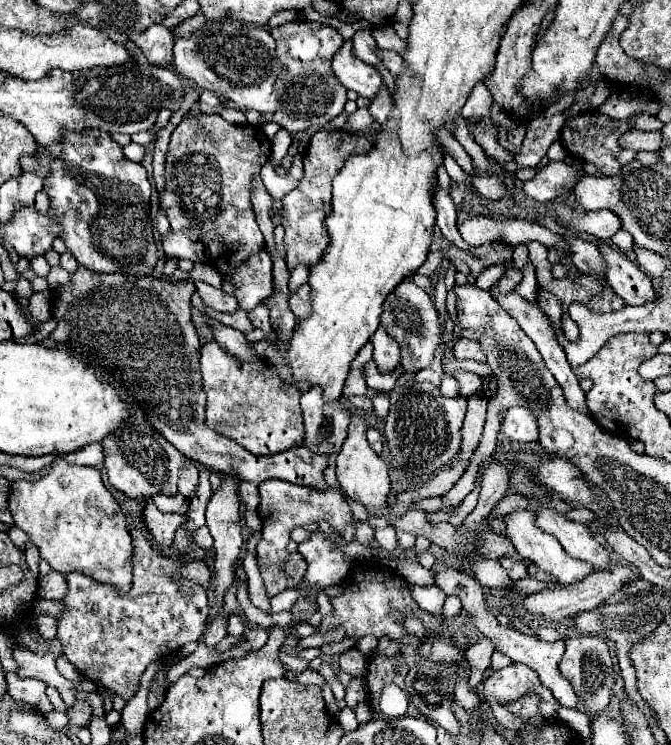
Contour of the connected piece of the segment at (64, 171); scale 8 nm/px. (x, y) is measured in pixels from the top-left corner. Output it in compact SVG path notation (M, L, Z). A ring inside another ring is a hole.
M85 129L79 133L67 133L61 141L63 151L49 165L43 191L49 197L47 215L55 217L61 225L59 237L67 249L75 255L77 263L95 269L99 273L129 273L135 277L149 275L157 261L157 245L153 239L153 227L149 219L151 183L141 163L129 161L123 155L123 147L117 145L109 133L99 129Z

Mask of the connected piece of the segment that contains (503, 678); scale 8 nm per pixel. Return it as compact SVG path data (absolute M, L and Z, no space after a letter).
M513 663L505 669L495 671L489 679L483 681L483 697L487 703L507 705L527 693L535 693L541 699L539 711L543 717L555 713L553 693L545 685L541 685L537 673L533 673L533 669L529 669L527 665Z

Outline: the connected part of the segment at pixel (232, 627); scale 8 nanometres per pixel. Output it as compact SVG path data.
M239 615L229 617L229 621L227 621L227 635L239 637L239 635L243 635L245 629L247 629L247 627L245 627L245 621L243 621Z

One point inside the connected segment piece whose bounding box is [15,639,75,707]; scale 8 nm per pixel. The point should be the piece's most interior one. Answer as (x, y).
(30, 665)

